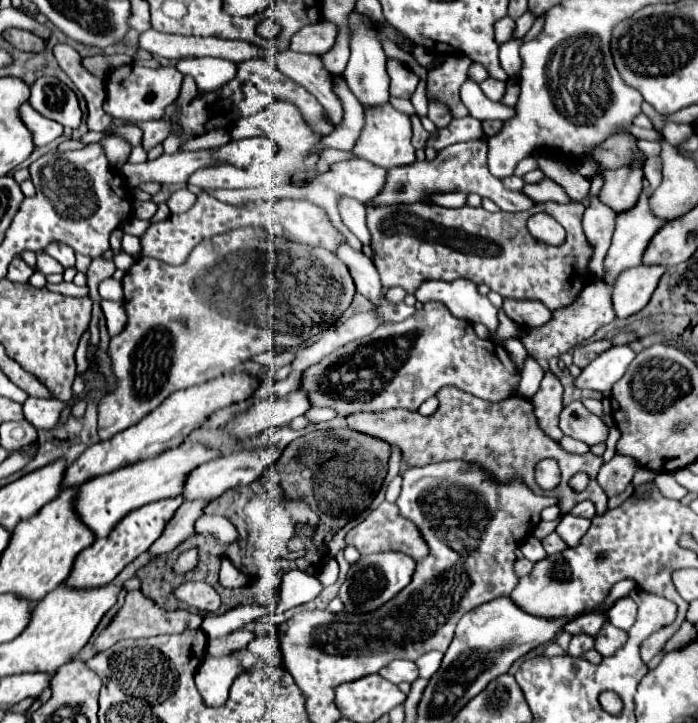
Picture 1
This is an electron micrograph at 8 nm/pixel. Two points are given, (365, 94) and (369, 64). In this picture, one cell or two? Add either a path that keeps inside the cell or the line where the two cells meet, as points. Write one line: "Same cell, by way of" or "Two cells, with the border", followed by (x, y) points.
Same cell, by way of (372, 81)

